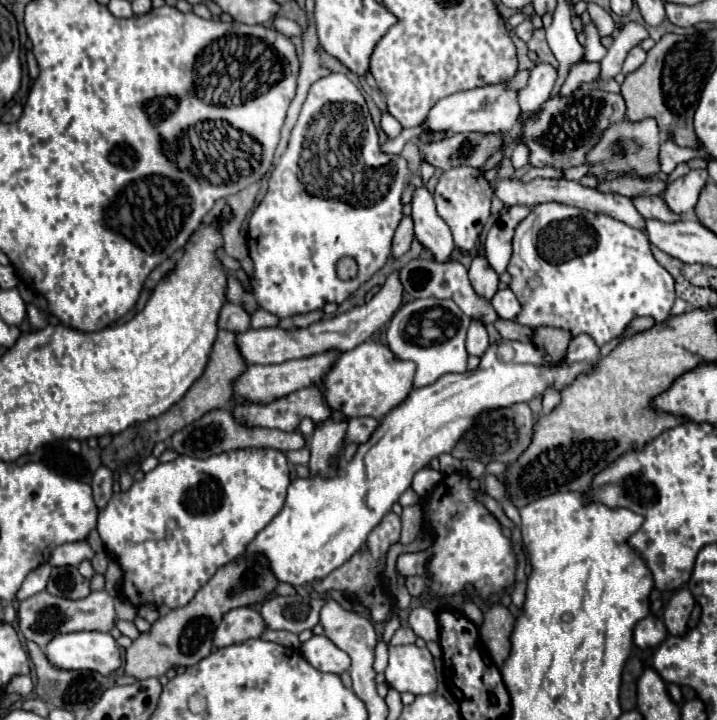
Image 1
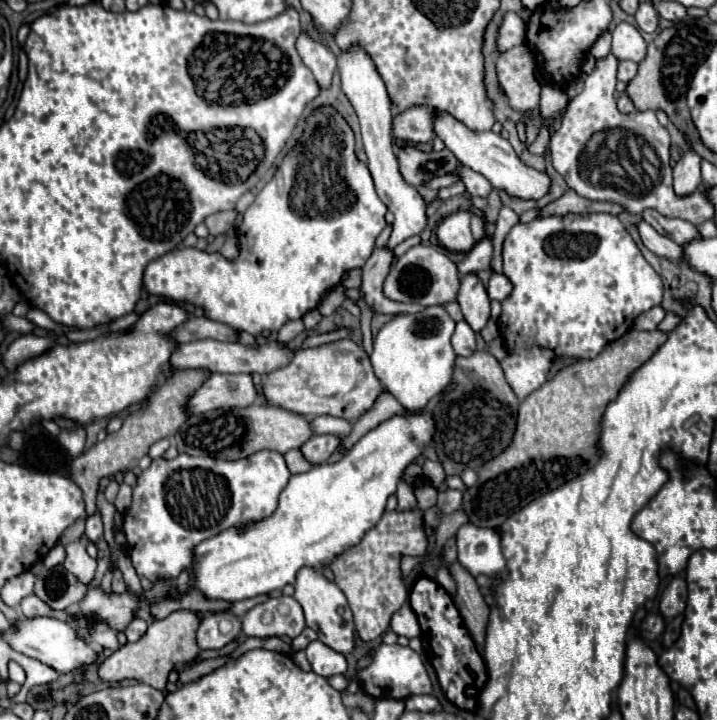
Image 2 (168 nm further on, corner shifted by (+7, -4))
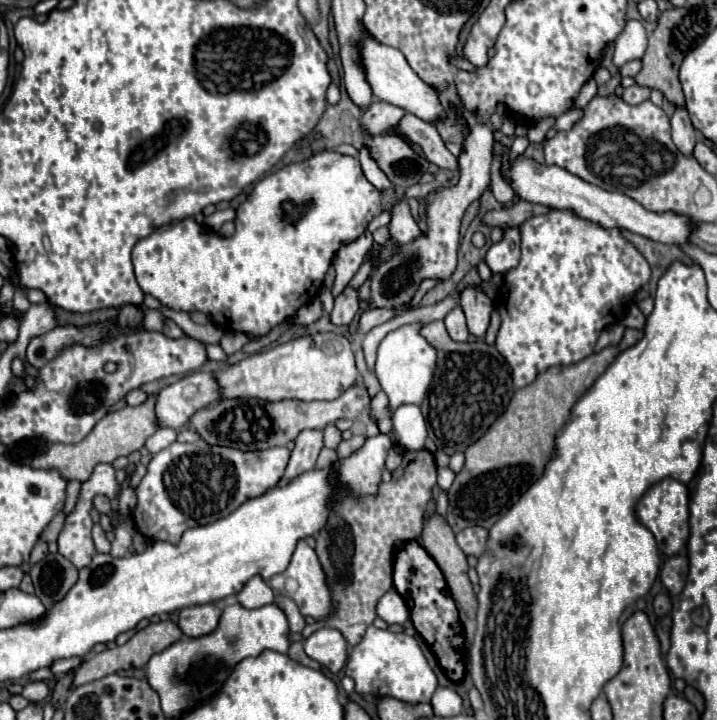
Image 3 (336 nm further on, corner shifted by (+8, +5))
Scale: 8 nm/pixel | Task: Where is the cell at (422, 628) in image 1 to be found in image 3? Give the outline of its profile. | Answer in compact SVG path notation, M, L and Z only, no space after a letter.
M392 590L380 598L376 612L388 624L404 624L406 620L410 620L410 610L408 610L404 598L396 590Z

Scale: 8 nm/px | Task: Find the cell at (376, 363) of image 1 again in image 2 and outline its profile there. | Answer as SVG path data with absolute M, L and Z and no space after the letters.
M345 337L329 345L299 349L289 365L275 369L273 373L267 373L263 377L261 391L269 405L287 409L291 413L299 413L305 417L333 415L355 421L367 409L371 409L377 395L383 391L383 385L375 377L365 351L355 345L355 341Z

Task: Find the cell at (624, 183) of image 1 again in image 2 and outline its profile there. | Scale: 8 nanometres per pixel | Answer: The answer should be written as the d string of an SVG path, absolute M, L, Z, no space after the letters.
M567 191L563 197L559 197L557 201L551 201L547 203L541 211L539 211L539 217L547 217L547 215L567 215L567 213L611 213L611 215L619 215L623 211L621 205L615 205L615 203L599 203L599 201L589 201L589 199L583 199L579 197L577 193L573 191Z

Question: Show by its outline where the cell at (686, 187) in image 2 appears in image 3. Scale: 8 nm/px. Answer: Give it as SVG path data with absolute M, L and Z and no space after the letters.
M678 108L674 112L674 116L670 118L670 122L672 122L672 140L674 140L676 148L684 156L692 156L694 146L696 146L696 134L694 134L694 126L688 118L688 112L684 108Z

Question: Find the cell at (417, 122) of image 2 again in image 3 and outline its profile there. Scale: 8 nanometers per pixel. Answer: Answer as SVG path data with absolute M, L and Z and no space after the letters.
M374 100L368 110L362 114L362 130L370 136L386 134L390 128L396 128L400 120L406 116L404 108L396 108L394 104L384 104L382 100Z

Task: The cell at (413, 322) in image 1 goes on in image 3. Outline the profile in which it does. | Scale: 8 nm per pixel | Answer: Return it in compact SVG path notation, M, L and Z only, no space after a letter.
M412 322L412 324L400 326L400 328L388 332L378 346L378 358L376 358L374 372L380 380L382 390L390 398L392 410L396 410L402 404L420 404L434 378L436 348L420 334L422 328L424 328L422 322Z

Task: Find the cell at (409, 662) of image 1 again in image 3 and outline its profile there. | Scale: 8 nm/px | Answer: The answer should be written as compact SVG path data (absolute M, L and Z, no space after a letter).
M370 626L360 644L356 644L348 656L346 676L356 682L358 694L372 694L374 698L392 696L404 702L430 702L436 690L436 674L428 666L416 638L400 632L380 630Z

